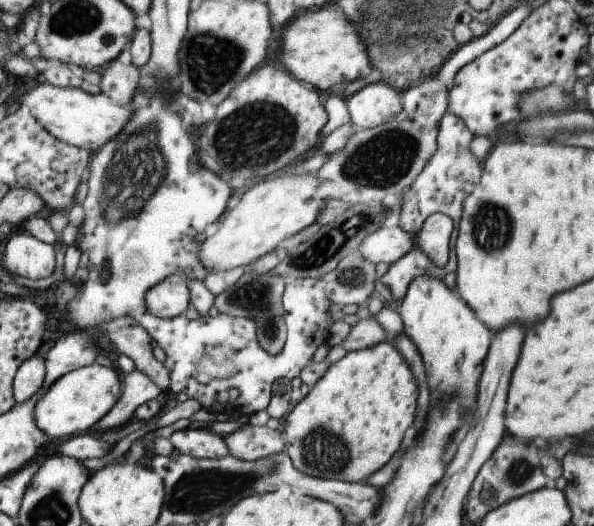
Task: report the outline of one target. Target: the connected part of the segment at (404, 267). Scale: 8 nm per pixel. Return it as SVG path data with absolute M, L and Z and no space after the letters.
M412 248L408 254L389 265L386 274L379 281L390 290L395 300L402 300L414 278L426 274L436 280L443 280L446 274L454 272L456 268L456 255L450 257L444 268L438 268L428 260L426 254L420 252L420 248Z

